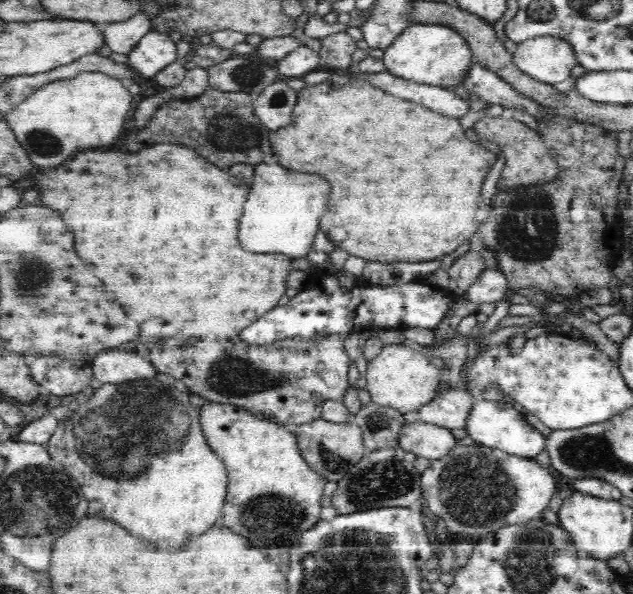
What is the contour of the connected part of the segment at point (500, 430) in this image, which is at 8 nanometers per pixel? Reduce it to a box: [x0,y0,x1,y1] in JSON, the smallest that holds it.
[465,397,546,458]

